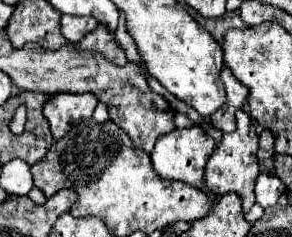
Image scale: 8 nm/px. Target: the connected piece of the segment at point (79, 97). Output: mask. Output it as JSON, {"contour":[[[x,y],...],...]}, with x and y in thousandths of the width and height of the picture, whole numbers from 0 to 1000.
{"contour":[[[312,388],[291,397],[182,397],[154,447],[147,481],[168,506],[175,565],[188,591],[216,582],[243,532],[264,532],[277,506],[305,506],[332,447],[332,414]]]}

